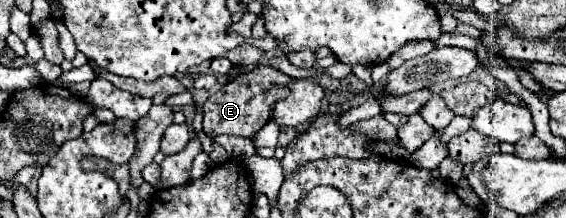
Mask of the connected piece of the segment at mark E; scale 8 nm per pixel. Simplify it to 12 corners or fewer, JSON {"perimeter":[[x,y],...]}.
{"perimeter":[[257,66],[203,104],[209,138],[249,138],[293,78]]}

